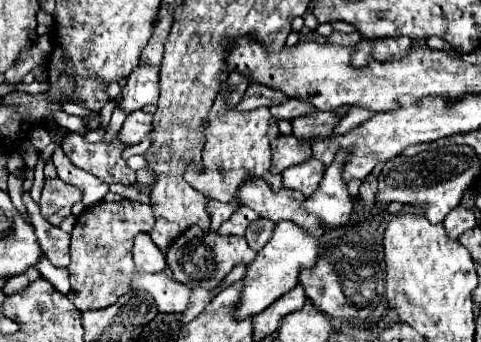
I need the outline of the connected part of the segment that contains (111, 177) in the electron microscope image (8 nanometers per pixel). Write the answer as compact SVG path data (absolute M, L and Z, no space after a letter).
M68 133L62 143L64 153L70 157L70 161L76 167L96 175L108 185L112 183L132 185L136 181L136 173L122 159L124 147L126 145L118 137L108 145L104 141L88 143L78 133Z

